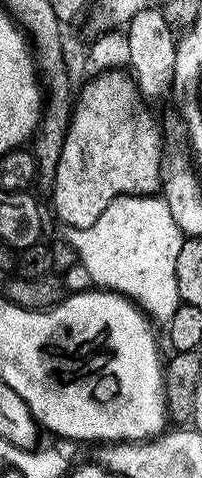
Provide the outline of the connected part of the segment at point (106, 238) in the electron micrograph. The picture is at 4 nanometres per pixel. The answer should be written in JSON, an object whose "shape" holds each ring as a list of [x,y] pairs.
{"shape":[[[156,195],[118,196],[104,209],[96,222],[88,228],[59,226],[59,236],[77,251],[79,264],[97,288],[119,293],[130,298],[151,320],[158,323],[170,321],[176,307],[181,305],[179,287],[176,284],[176,258],[180,255],[184,235],[180,232],[167,203]]]}

